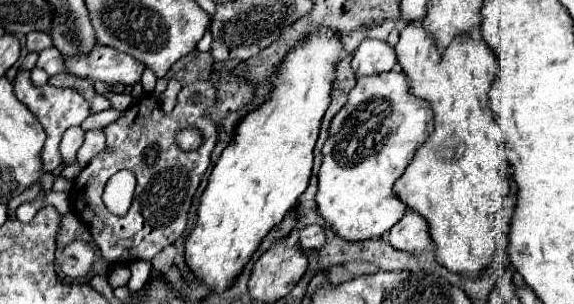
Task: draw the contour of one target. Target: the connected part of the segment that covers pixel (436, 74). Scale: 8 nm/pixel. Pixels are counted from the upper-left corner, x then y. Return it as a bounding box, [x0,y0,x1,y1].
[392,22,510,278]

